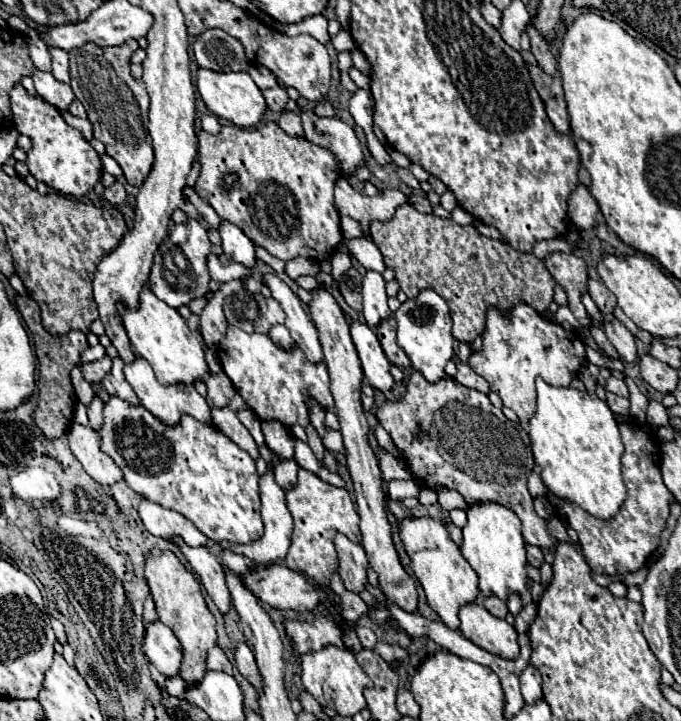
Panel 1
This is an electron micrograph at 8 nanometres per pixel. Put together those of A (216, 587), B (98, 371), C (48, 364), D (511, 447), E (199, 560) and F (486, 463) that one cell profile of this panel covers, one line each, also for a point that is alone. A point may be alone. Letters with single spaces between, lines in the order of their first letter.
A E
B
C
D F

